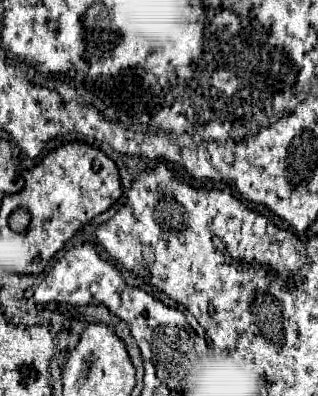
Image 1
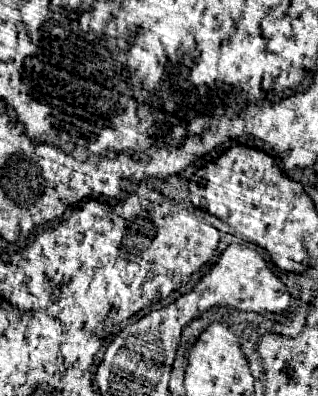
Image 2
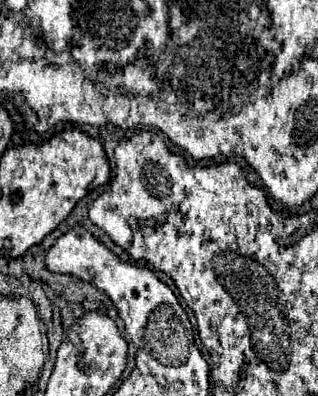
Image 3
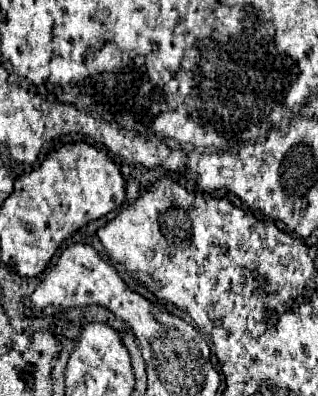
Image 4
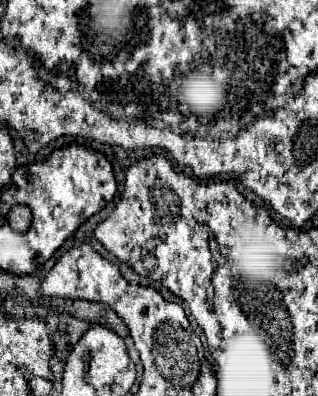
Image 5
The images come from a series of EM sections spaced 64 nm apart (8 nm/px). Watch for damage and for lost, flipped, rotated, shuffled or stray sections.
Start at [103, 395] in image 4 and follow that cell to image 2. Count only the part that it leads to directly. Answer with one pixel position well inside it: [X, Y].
[217, 383]

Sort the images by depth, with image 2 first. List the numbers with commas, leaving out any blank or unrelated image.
2, 4, 1, 5, 3

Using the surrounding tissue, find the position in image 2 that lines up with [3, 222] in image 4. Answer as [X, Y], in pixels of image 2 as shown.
[314, 222]

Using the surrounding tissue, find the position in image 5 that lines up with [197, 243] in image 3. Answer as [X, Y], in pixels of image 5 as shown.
[203, 256]

